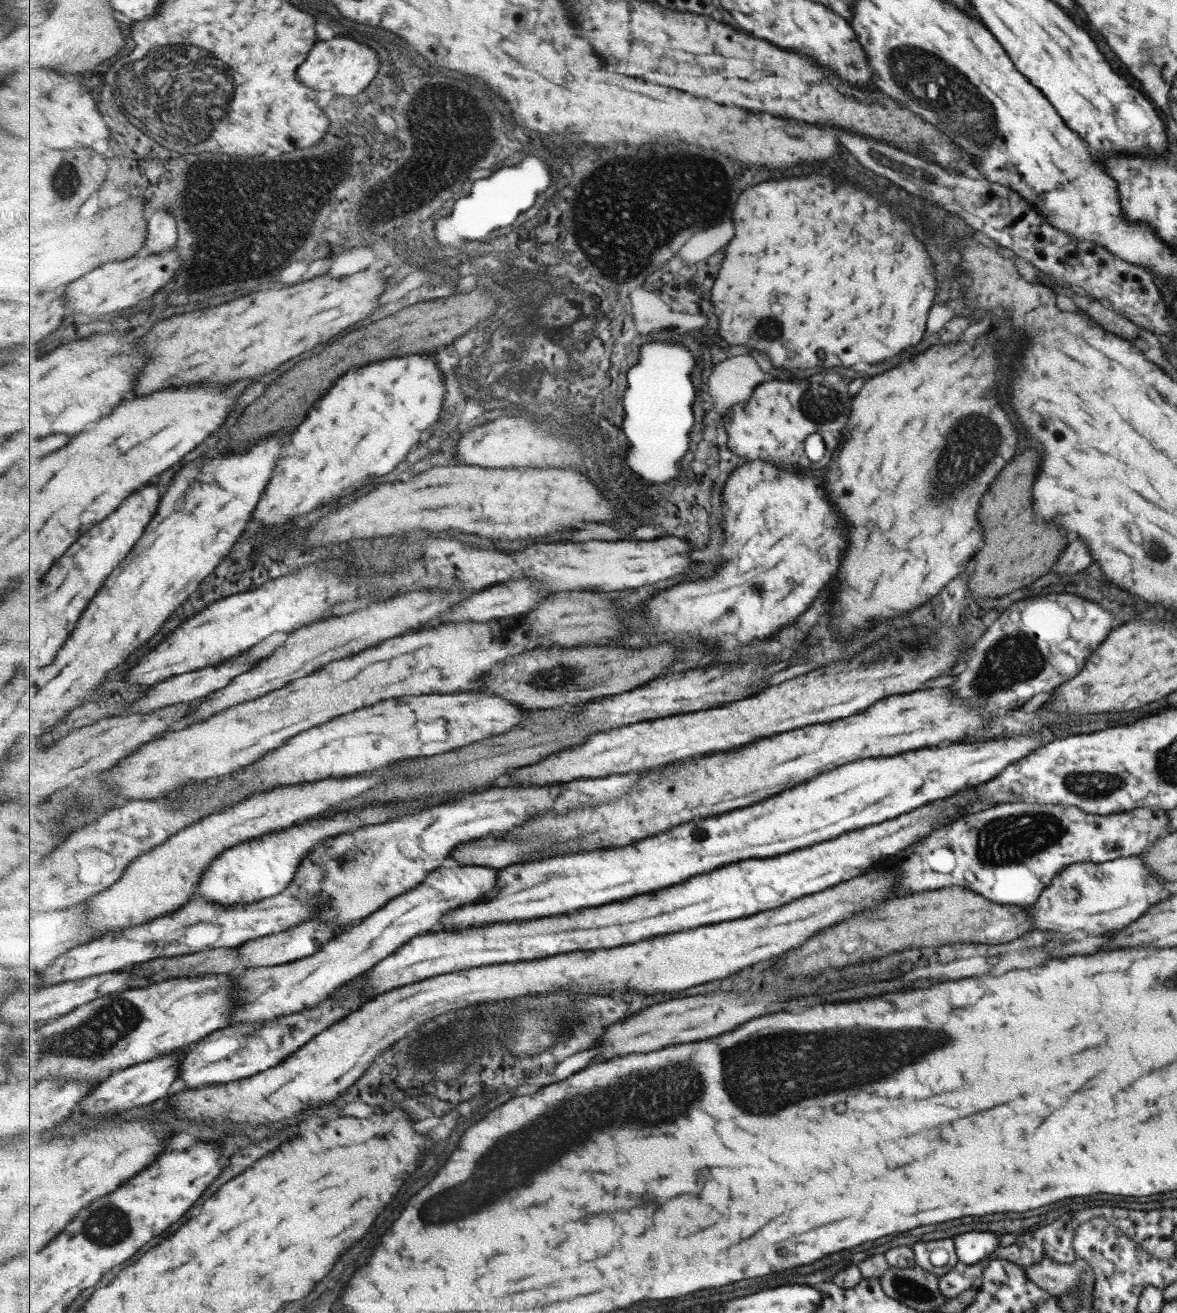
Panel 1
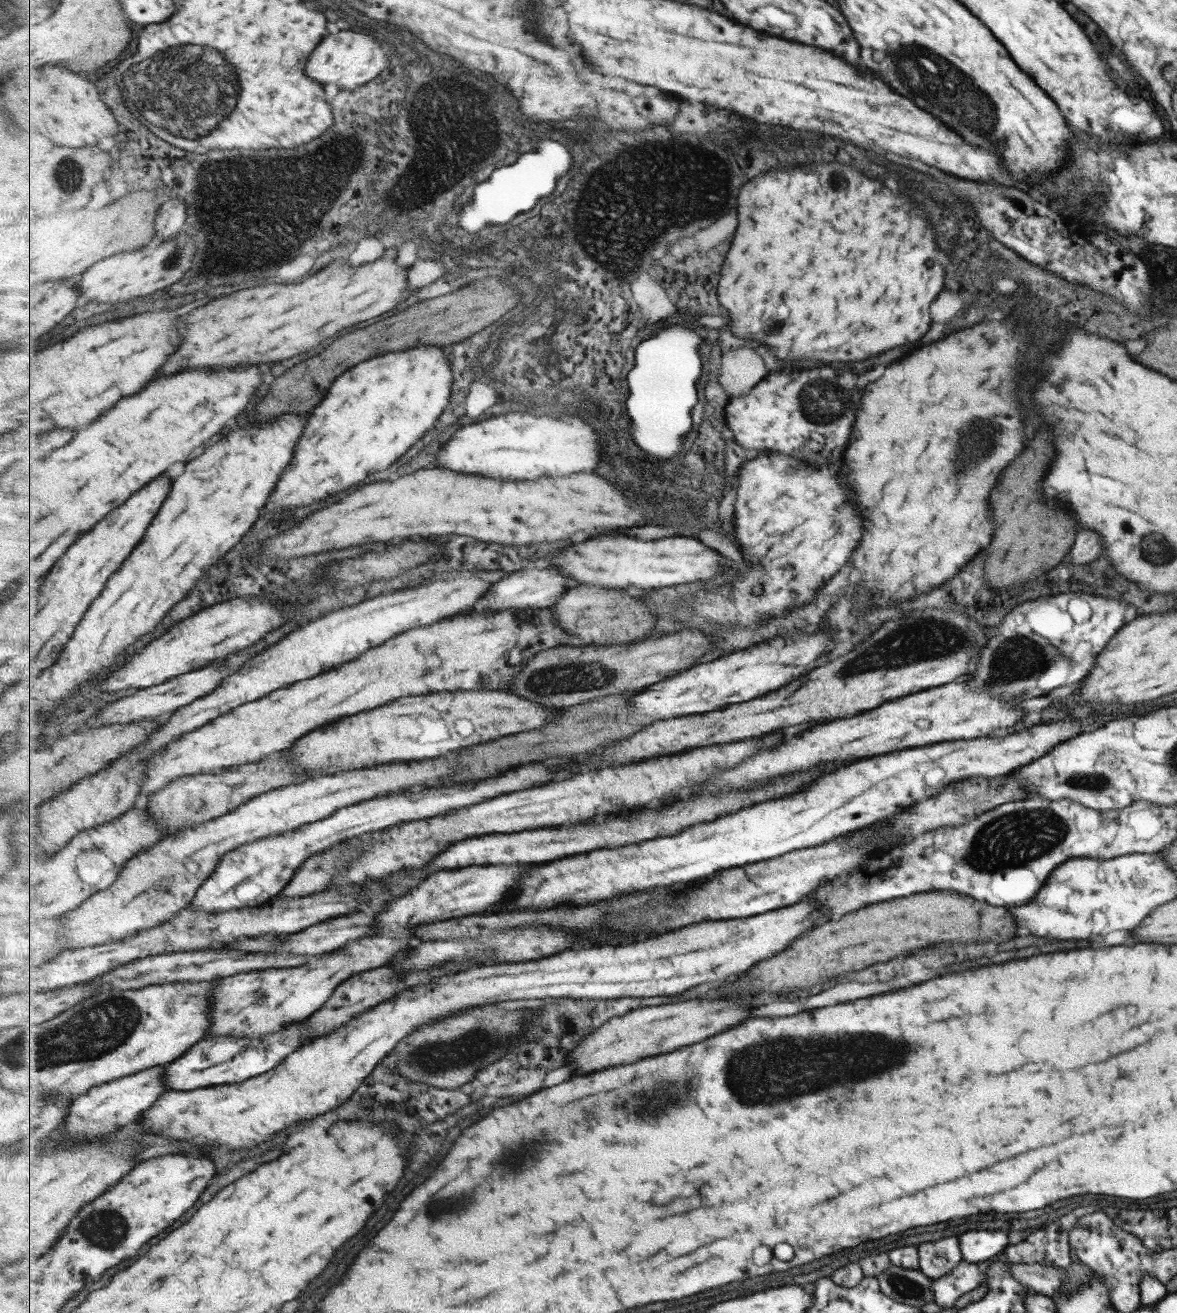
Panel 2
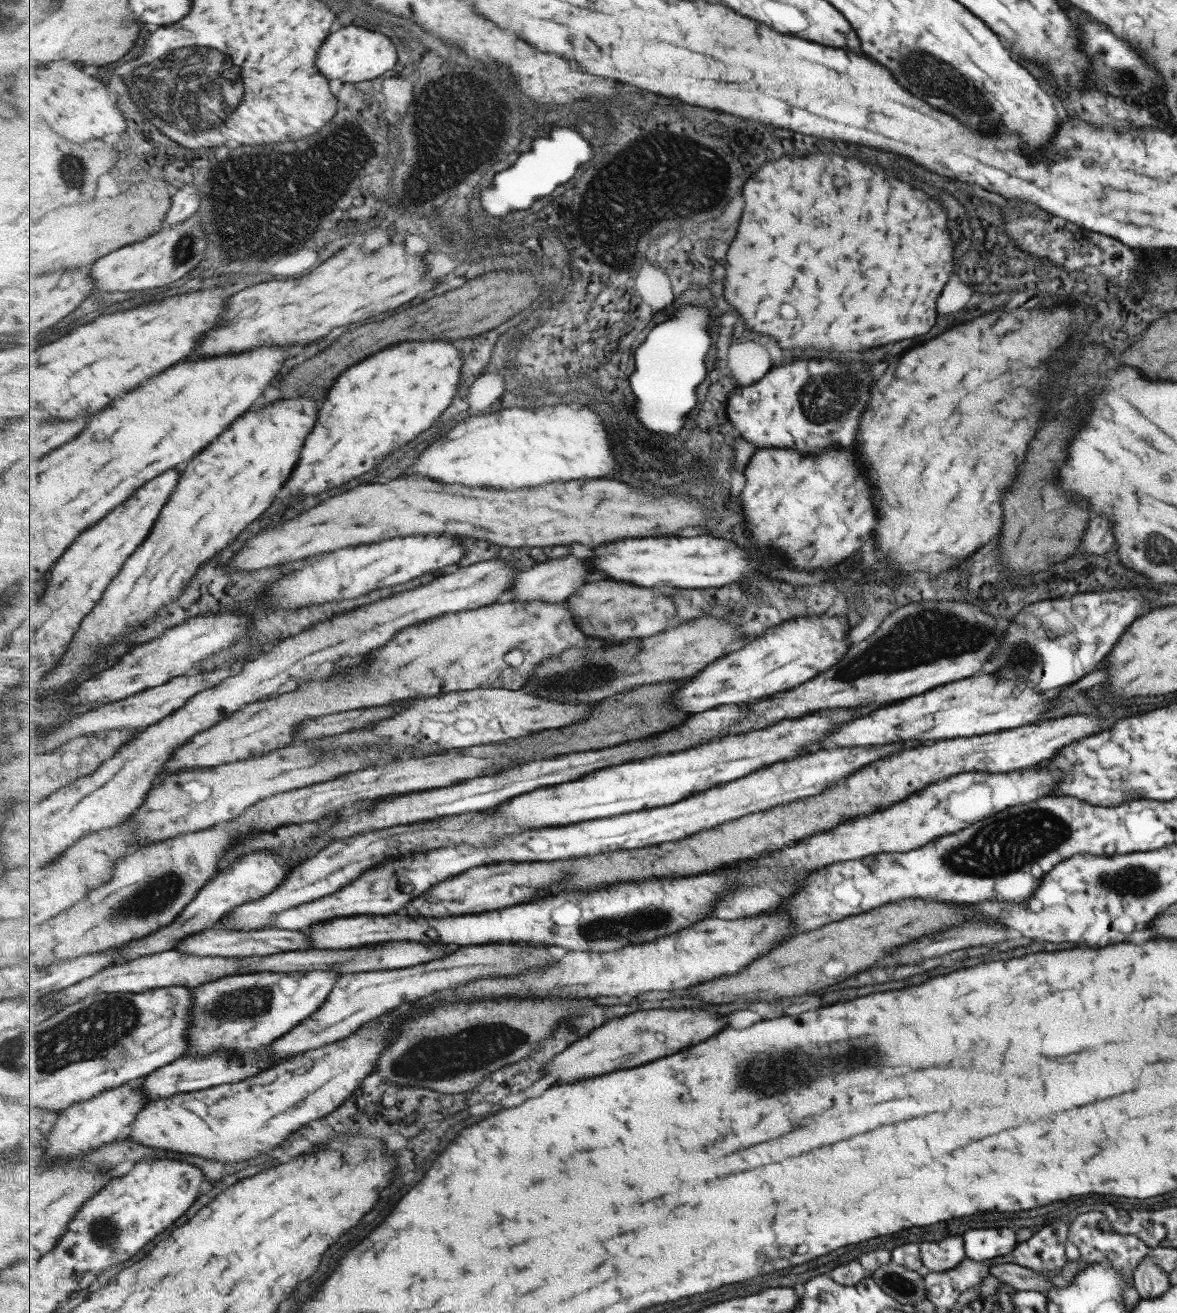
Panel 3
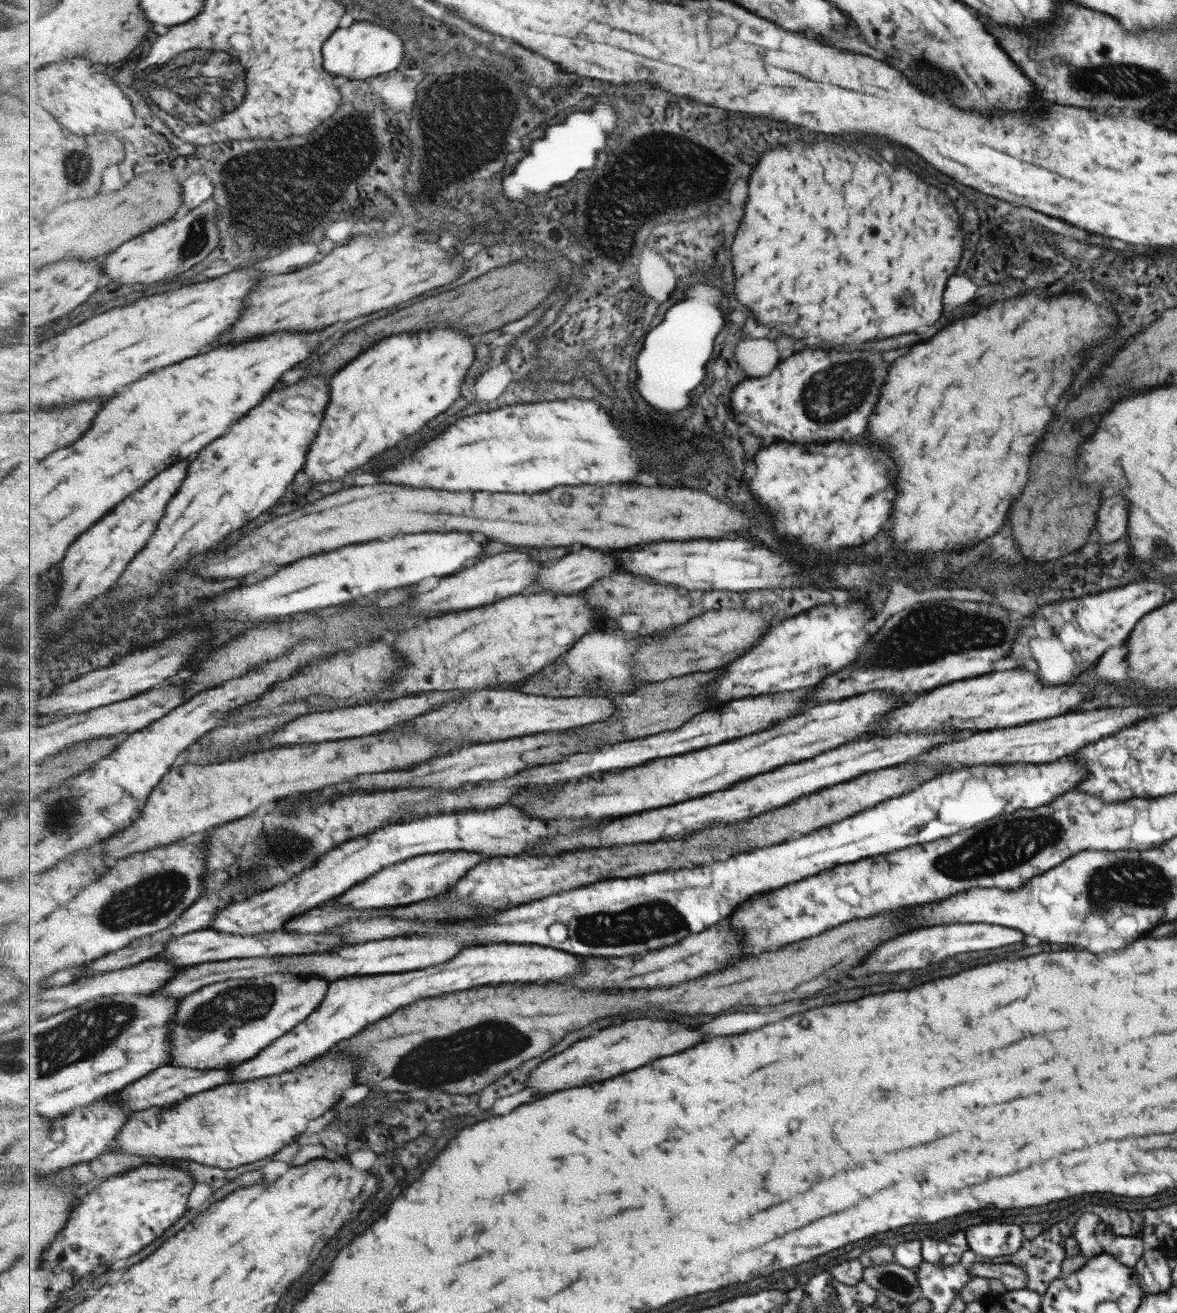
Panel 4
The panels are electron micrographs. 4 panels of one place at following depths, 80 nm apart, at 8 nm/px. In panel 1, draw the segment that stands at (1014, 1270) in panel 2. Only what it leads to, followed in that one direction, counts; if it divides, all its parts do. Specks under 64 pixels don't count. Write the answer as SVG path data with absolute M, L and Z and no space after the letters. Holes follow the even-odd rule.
M1043 1259L1024 1267L1024 1275L1039 1288L1046 1290L1051 1297L1065 1294L1067 1290L1075 1290L1080 1286L1080 1276L1090 1268L1084 1260L1075 1259L1071 1264L1054 1263Z

